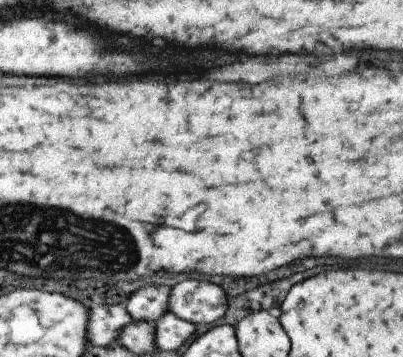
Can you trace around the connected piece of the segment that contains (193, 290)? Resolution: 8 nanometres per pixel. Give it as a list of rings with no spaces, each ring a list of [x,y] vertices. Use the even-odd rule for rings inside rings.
[[[184,280],[171,288],[167,310],[175,317],[195,324],[212,324],[222,318],[228,306],[224,290],[210,282]]]

